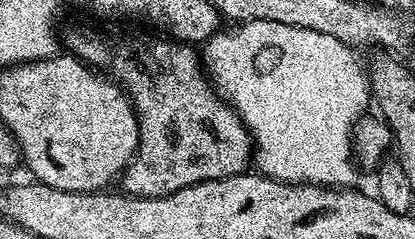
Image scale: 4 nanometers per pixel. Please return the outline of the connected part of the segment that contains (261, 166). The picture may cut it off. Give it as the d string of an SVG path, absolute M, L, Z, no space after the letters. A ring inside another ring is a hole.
M253 21L236 26L236 28L231 35L231 40L227 43L227 51L231 55L251 55L251 60L248 63L225 64L223 83L227 86L226 94L229 96L230 102L239 112L239 116L243 118L243 124L251 132L254 146L257 148L253 155L253 163L258 174L266 175L269 179L279 179L282 183L317 183L320 187L350 188L354 184L351 182L355 179L355 171L357 172L357 163L353 158L353 132L355 124L363 118L368 110L367 99L369 103L369 75L364 64L362 67L355 60L356 52L347 44L337 41L337 37L331 37L329 33L317 33L317 29L281 25L277 21Z

